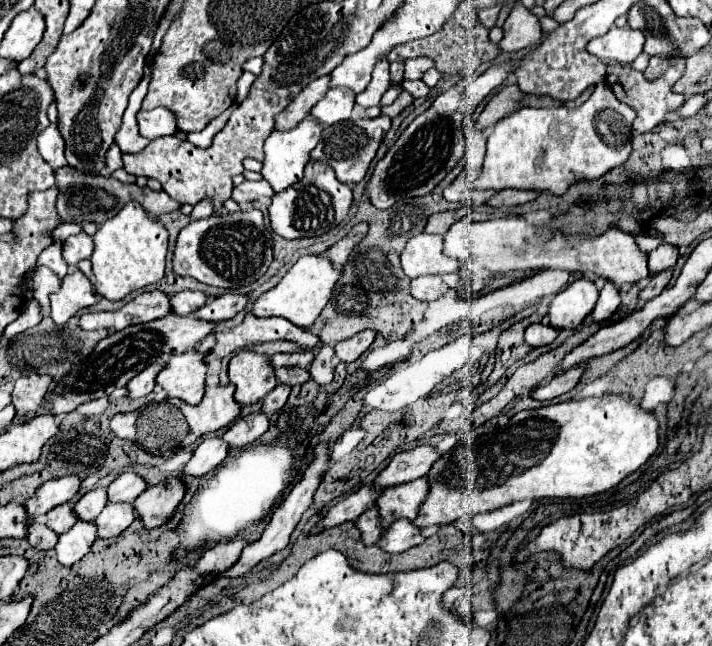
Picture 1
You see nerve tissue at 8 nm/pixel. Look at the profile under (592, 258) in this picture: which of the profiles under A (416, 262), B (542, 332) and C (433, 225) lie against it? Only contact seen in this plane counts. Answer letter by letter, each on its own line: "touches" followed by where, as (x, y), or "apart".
A: touches (448, 255)
B: apart
C: touches (450, 225)

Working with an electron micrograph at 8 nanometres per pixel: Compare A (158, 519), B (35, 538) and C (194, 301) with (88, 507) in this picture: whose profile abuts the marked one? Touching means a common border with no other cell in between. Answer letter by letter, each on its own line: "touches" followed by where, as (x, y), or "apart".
A: apart
B: apart
C: apart

